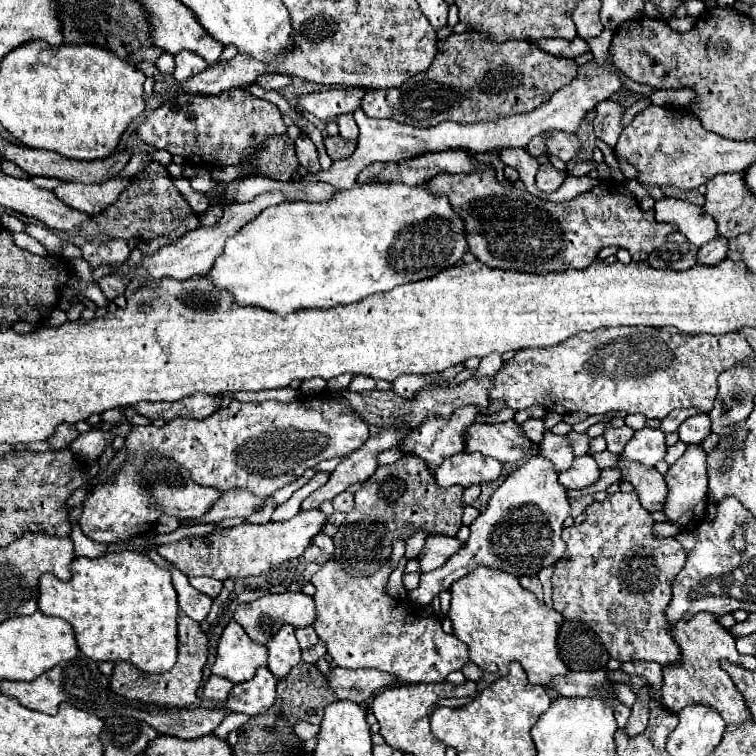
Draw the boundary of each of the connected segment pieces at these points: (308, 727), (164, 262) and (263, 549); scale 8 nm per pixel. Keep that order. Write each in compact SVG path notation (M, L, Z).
M303 722L303 724L295 726L295 734L299 738L303 738L303 740L313 740L313 738L319 736L319 726L313 726L309 722Z
M265 192L263 196L257 196L255 200L251 200L247 204L227 204L221 220L215 226L201 226L197 230L187 232L179 242L175 242L171 246L163 246L155 254L143 256L143 260L137 266L127 264L127 262L115 264L117 274L123 274L123 276L129 276L129 278L135 278L135 280L145 278L145 284L157 282L165 276L175 278L175 280L187 280L187 278L193 278L193 276L207 276L207 272L215 264L217 256L223 252L225 242L231 236L235 236L235 232L239 232L247 222L257 218L263 208L269 208L269 206L275 206L275 204L281 204L281 202L285 202L285 196L281 192Z
M301 510L297 516L285 522L245 522L235 528L215 530L207 536L189 536L173 544L163 544L157 548L157 552L185 576L211 576L219 580L255 576L289 558L299 558L327 520L329 518L321 510Z

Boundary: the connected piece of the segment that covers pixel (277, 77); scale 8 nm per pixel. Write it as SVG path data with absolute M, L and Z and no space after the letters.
M263 74L257 78L257 84L263 90L281 90L281 88L291 84L291 78L285 74Z

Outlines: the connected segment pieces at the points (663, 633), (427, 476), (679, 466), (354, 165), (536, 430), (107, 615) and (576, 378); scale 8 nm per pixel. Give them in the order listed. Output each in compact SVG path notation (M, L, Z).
M617 492L603 502L593 502L587 508L587 520L579 526L563 530L567 550L555 564L553 572L553 608L565 620L579 620L599 634L611 658L627 660L653 660L661 666L671 666L681 660L681 648L667 632L665 608L671 600L671 582L683 570L687 552L675 538L655 538L651 534L653 518L639 504L635 492Z
M401 458L391 466L379 466L375 474L367 482L363 482L361 488L355 492L355 508L343 520L341 532L333 536L335 540L333 558L337 558L351 574L371 574L389 560L393 538L409 538L419 530L441 536L457 536L461 528L461 516L463 516L463 488L459 486L443 488L435 484L433 472L421 460Z
M687 446L685 454L669 468L669 472L665 474L665 482L667 482L667 498L665 498L665 506L663 506L663 514L667 518L669 524L677 526L679 530L693 530L697 524L701 524L701 520L705 520L707 516L707 464L705 464L705 450L701 446Z
M595 60L579 66L577 78L567 84L565 88L557 90L555 96L551 96L549 102L541 104L529 114L515 114L515 116L505 116L489 122L473 122L473 124L459 124L459 122L441 122L431 128L415 128L409 124L399 124L395 120L375 120L365 116L365 112L359 108L353 112L357 126L359 126L359 140L357 140L357 150L343 158L333 162L333 166L327 172L319 172L315 176L307 174L303 180L305 182L329 182L337 190L341 188L351 188L355 184L357 174L369 166L371 162L401 162L407 158L415 158L425 152L445 152L445 150L471 150L471 152L501 152L503 148L525 148L533 136L545 134L549 130L561 130L575 134L585 120L585 114L591 112L597 102L607 100L613 92L621 88L621 80L615 72L611 72L607 66L595 64Z
M527 420L521 428L527 432L527 438L531 442L539 444L543 440L543 434L545 434L545 422L543 420Z
M123 550L101 558L75 558L71 580L63 582L55 574L39 578L39 610L47 616L67 620L77 638L79 650L91 660L127 660L145 672L165 672L177 662L177 592L171 584L171 570L157 566L147 554Z
M617 326L601 328L599 332L585 332L557 344L555 348L543 350L519 350L495 376L495 388L489 400L503 400L513 410L523 410L529 406L543 406L546 411L585 412L585 414L605 414L609 410L635 414L641 412L647 418L663 420L675 408L697 406L703 412L713 408L717 396L717 376L733 368L735 364L753 358L755 350L747 344L741 332L711 336L711 334L667 334L659 328L647 326Z

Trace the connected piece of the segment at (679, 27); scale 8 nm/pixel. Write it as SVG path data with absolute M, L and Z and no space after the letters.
M691 16L669 20L669 26L671 26L673 30L677 30L677 32L687 32L687 30L693 28L693 24L695 24L695 18L691 18Z

